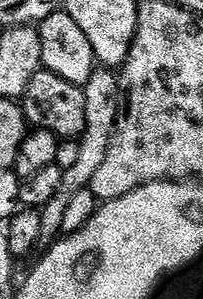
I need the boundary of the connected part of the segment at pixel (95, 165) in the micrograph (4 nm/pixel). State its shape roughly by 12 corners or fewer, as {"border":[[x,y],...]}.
{"border":[[119,77],[84,85],[76,163],[40,209],[42,240],[59,239],[64,210],[108,158],[120,115]]}

